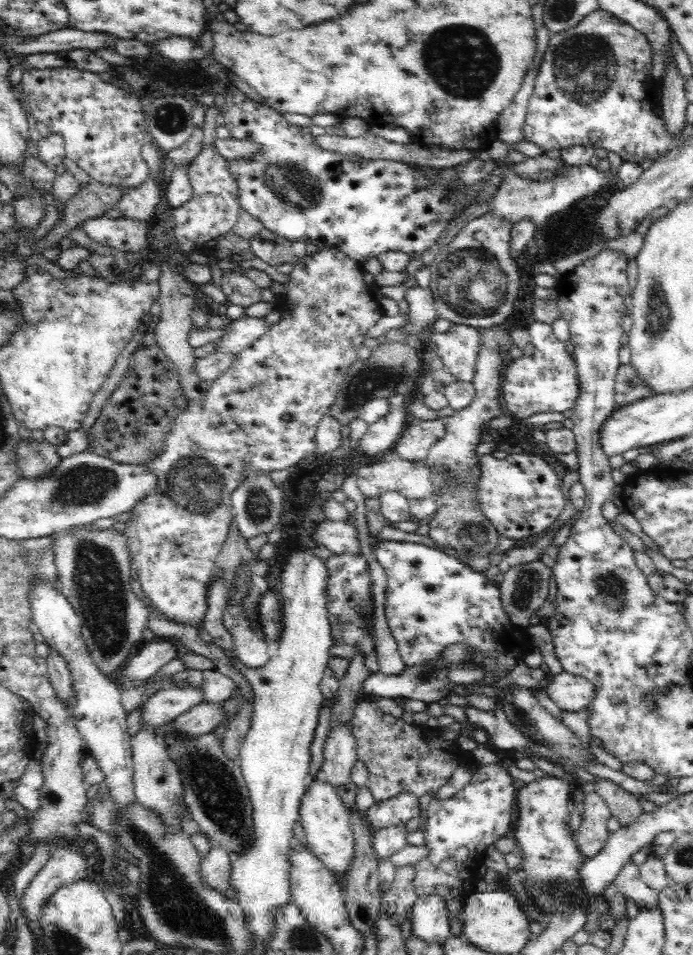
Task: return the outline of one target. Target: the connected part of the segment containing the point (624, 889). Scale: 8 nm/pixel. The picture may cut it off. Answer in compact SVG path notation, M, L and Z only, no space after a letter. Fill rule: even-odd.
M632 859L620 869L613 883L628 902L635 902L639 909L659 906L657 891L649 888L640 878L639 865Z

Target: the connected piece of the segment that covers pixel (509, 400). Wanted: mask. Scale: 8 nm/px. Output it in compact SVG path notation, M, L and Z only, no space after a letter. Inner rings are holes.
M536 321L530 324L529 333L532 338L532 351L526 352L519 359L513 359L506 366L501 381L501 393L506 407L510 411L510 416L518 421L540 413L563 413L574 409L580 396L575 360L570 357L565 344L554 335L552 326Z

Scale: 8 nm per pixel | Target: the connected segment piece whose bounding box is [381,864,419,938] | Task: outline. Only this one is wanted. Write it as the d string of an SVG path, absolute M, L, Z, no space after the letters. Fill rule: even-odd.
M408 864L397 867L395 874L390 890L382 895L381 909L388 917L400 922L404 938L408 938L408 934L411 934L410 918L406 916L414 901L419 898L413 886L416 869L414 864Z

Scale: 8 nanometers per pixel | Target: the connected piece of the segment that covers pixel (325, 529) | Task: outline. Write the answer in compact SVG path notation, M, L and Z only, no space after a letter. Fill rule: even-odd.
M322 520L315 529L312 539L317 545L326 547L334 555L343 553L362 555L358 529L351 521Z

